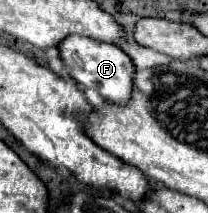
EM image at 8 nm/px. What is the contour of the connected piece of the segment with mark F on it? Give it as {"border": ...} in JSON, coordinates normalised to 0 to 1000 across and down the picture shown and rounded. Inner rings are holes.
{"border":[[[346,160],[337,178],[308,178],[279,207],[279,235],[298,300],[337,310],[337,347],[365,385],[413,394],[423,413],[462,423],[500,469],[529,479],[606,488],[625,469],[625,432],[635,432],[625,385],[644,357],[644,300],[567,216],[510,197],[452,197],[442,178],[375,178]]]}

